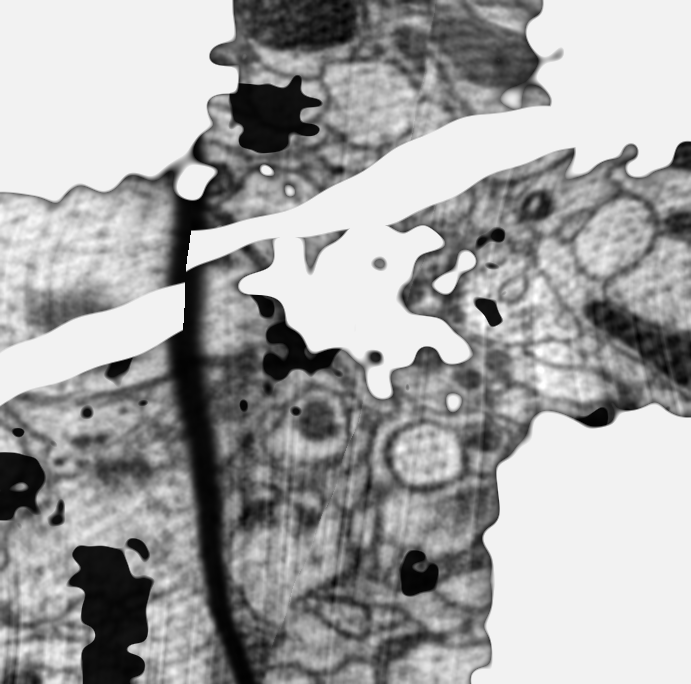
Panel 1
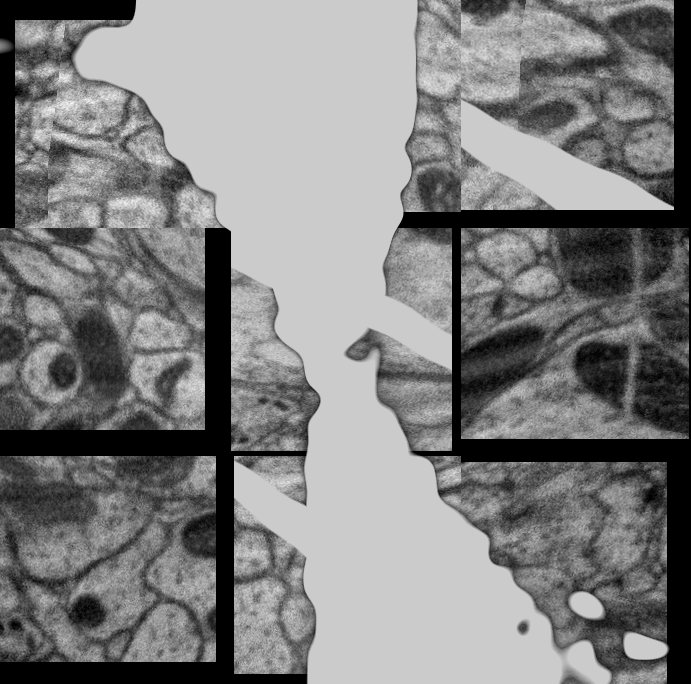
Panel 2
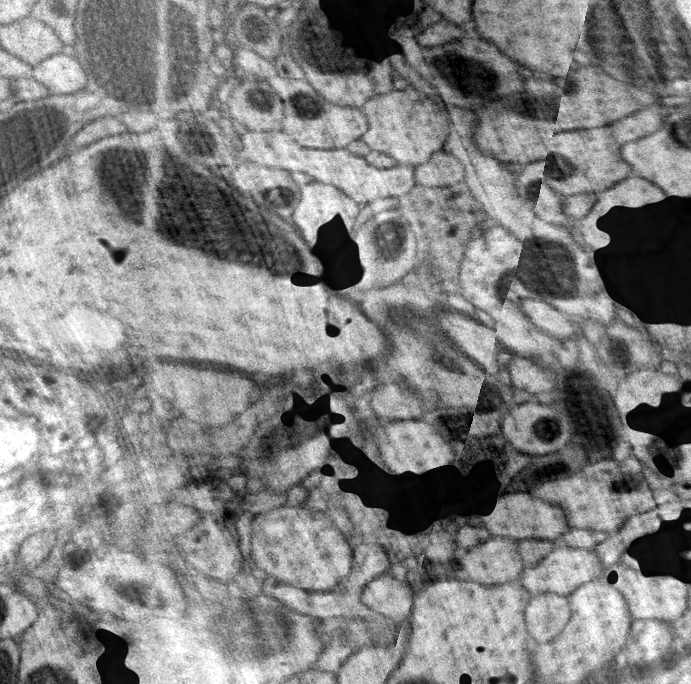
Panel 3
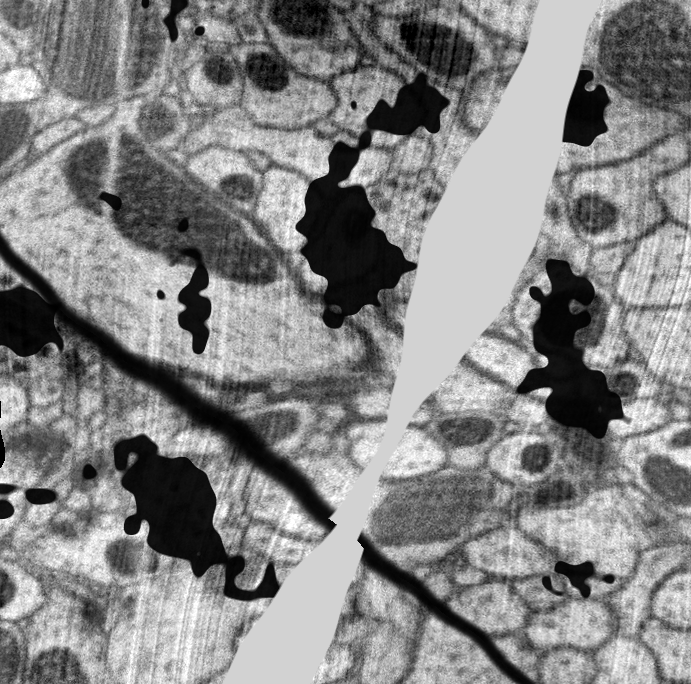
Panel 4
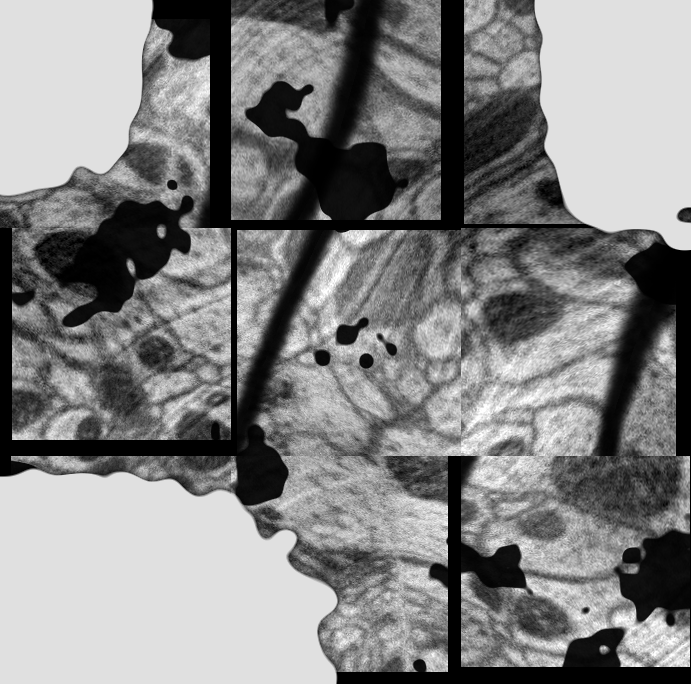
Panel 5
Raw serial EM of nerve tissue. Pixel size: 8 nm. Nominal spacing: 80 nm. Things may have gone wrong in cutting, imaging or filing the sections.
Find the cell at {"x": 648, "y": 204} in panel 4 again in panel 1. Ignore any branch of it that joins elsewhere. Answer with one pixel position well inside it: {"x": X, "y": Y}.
{"x": 570, "y": 188}

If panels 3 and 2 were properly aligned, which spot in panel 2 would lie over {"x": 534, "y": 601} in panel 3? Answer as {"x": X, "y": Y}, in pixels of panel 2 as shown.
{"x": 287, "y": 600}

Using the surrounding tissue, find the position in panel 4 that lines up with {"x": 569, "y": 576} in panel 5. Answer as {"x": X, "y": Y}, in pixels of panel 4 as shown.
{"x": 620, "y": 160}

